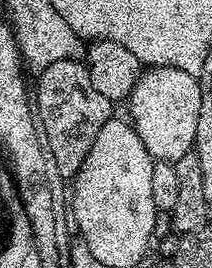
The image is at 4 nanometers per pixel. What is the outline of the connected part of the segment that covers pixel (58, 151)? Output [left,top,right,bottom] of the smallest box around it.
[32,60,112,180]

